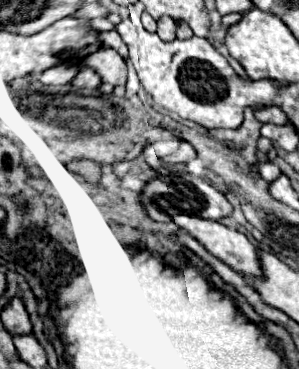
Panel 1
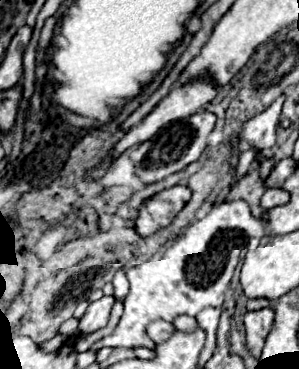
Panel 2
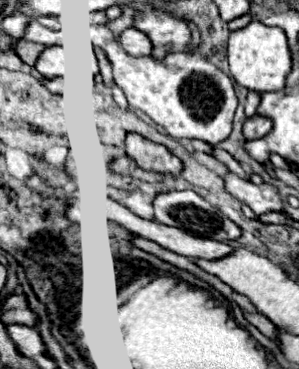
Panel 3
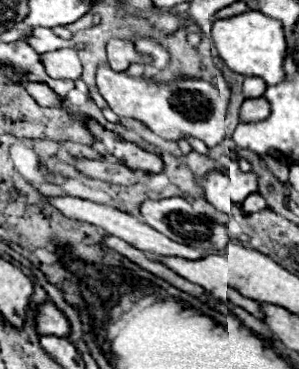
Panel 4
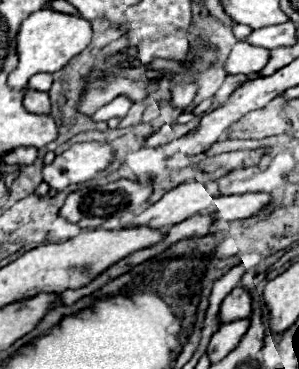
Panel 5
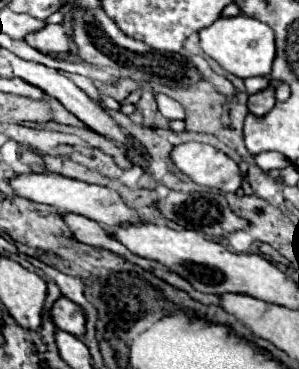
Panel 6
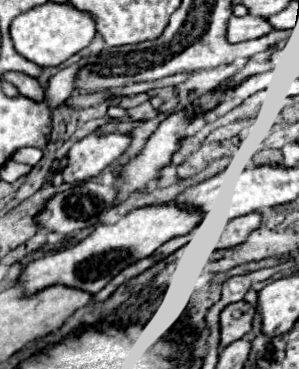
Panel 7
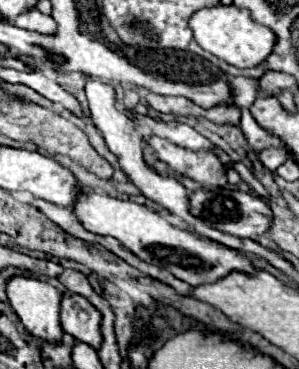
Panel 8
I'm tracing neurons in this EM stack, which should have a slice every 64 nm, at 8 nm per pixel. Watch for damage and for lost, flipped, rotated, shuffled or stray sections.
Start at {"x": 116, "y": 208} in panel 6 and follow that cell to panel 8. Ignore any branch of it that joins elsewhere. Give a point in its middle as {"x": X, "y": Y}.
{"x": 15, "y": 170}

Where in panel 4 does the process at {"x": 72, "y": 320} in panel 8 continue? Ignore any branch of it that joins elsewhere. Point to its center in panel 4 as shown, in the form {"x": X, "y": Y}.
{"x": 49, "y": 321}

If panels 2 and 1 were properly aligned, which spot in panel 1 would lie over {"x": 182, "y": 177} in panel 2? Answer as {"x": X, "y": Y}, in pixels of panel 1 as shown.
{"x": 188, "y": 162}

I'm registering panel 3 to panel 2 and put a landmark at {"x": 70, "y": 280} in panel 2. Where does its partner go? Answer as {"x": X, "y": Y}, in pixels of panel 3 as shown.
{"x": 48, "y": 118}

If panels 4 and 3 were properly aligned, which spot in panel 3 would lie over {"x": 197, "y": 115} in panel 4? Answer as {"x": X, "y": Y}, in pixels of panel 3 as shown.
{"x": 204, "y": 106}

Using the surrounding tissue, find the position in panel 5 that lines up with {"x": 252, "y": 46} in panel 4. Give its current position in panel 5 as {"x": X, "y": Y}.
{"x": 45, "y": 48}

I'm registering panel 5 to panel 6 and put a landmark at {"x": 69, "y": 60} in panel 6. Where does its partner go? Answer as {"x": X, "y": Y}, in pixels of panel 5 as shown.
{"x": 233, "y": 69}

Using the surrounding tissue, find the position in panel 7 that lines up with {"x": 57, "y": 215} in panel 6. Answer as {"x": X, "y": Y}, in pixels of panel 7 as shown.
{"x": 251, "y": 222}

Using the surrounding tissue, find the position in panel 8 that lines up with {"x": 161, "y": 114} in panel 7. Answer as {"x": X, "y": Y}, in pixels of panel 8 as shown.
{"x": 131, "y": 117}

